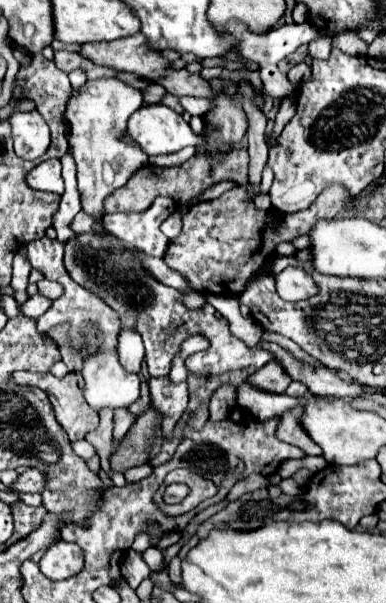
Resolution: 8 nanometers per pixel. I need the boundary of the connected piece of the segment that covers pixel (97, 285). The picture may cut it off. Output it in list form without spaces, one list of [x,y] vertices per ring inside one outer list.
[[[89,230],[75,234],[69,242],[65,242],[65,268],[69,276],[79,286],[85,286],[85,290],[97,294],[105,304],[109,304],[119,314],[123,326],[133,326],[141,334],[145,344],[145,362],[151,376],[167,376],[173,358],[181,352],[183,340],[195,334],[201,334],[209,340],[207,350],[195,352],[185,360],[187,372],[199,378],[227,374],[249,366],[261,368],[273,358],[269,352],[261,348],[249,350],[243,340],[229,332],[227,320],[215,316],[211,304],[205,304],[197,310],[187,308],[183,304],[183,294],[175,288],[157,282],[157,278],[153,278],[153,274],[149,274],[149,270],[145,270],[141,262],[143,252],[137,248],[127,248],[125,242],[121,242],[121,238],[117,238],[111,232]]]

